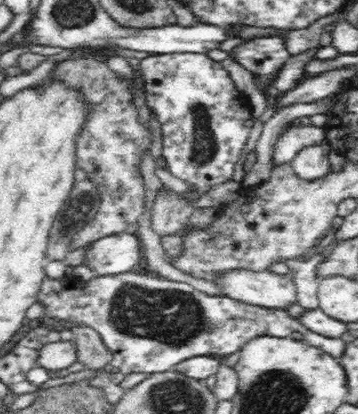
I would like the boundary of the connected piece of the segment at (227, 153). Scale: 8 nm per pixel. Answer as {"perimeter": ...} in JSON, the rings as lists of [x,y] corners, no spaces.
{"perimeter":[[[199,53],[155,54],[140,59],[138,69],[145,80],[147,106],[155,110],[161,124],[162,155],[167,169],[175,177],[198,187],[201,193],[207,193],[215,185],[232,179],[233,167],[247,143],[255,119],[248,101],[235,87],[221,62]]]}

